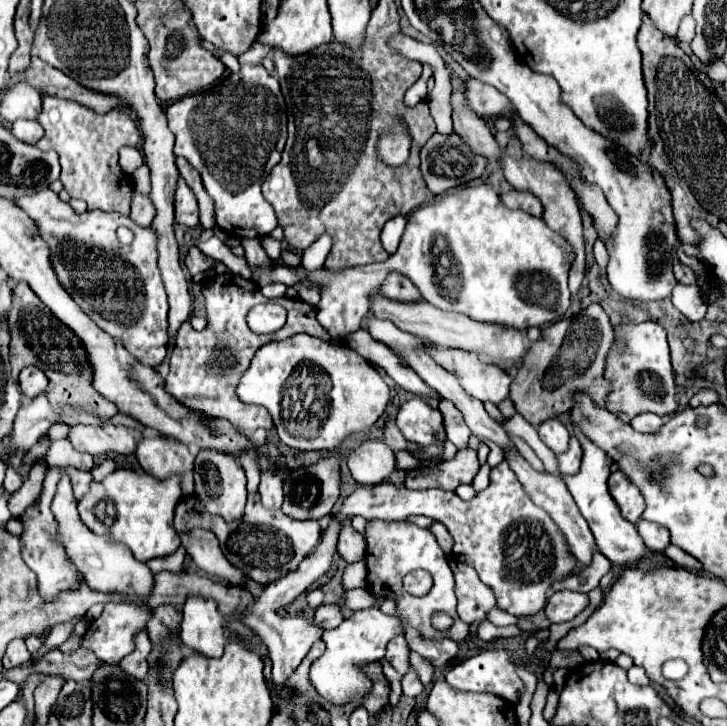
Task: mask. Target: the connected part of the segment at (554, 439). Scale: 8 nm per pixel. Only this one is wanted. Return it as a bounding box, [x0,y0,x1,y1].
[538,419,570,453]

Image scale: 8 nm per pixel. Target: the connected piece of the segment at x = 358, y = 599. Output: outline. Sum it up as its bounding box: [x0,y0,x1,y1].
[344,589,376,611]

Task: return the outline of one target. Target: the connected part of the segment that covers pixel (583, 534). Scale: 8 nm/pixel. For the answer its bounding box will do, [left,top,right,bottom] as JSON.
[506,449,596,567]

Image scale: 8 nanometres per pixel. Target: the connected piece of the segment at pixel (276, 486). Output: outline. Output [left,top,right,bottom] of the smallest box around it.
[258,473,284,509]

